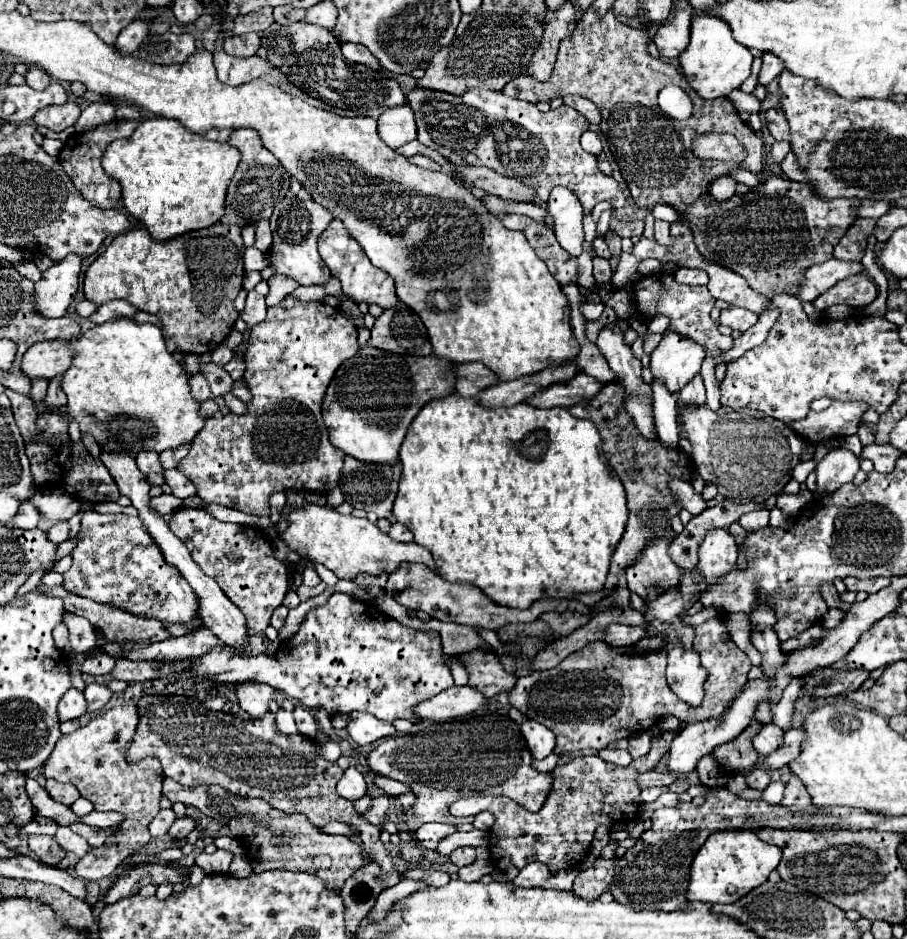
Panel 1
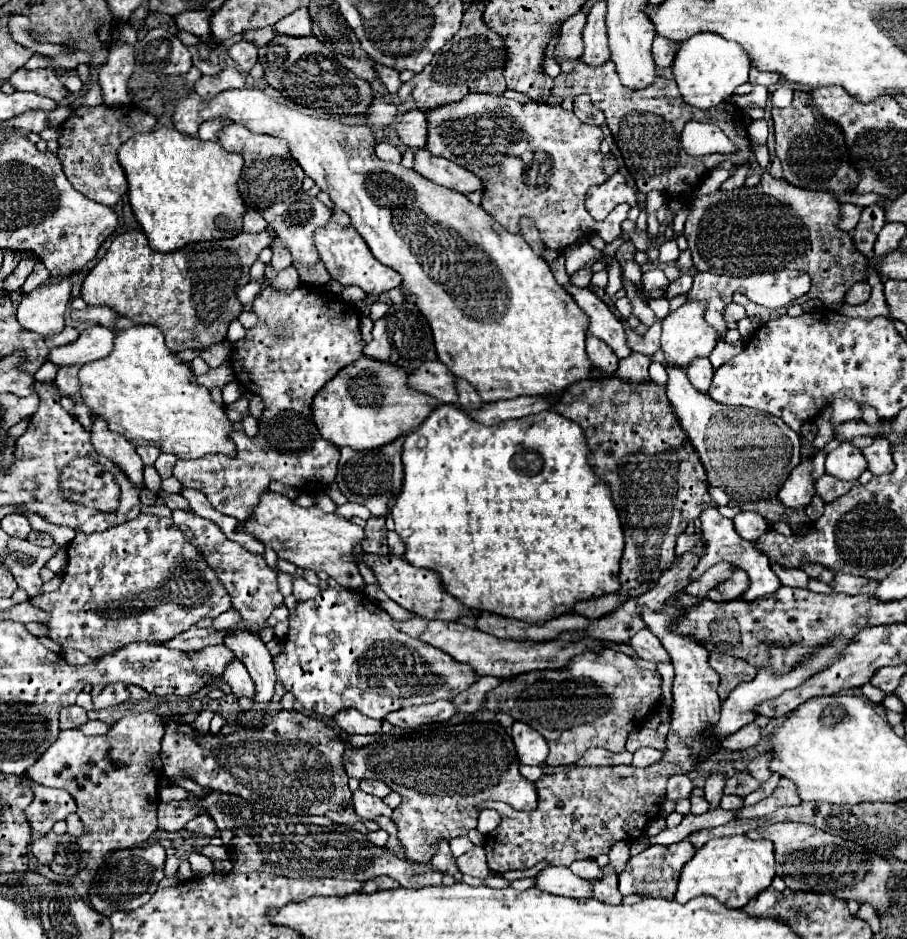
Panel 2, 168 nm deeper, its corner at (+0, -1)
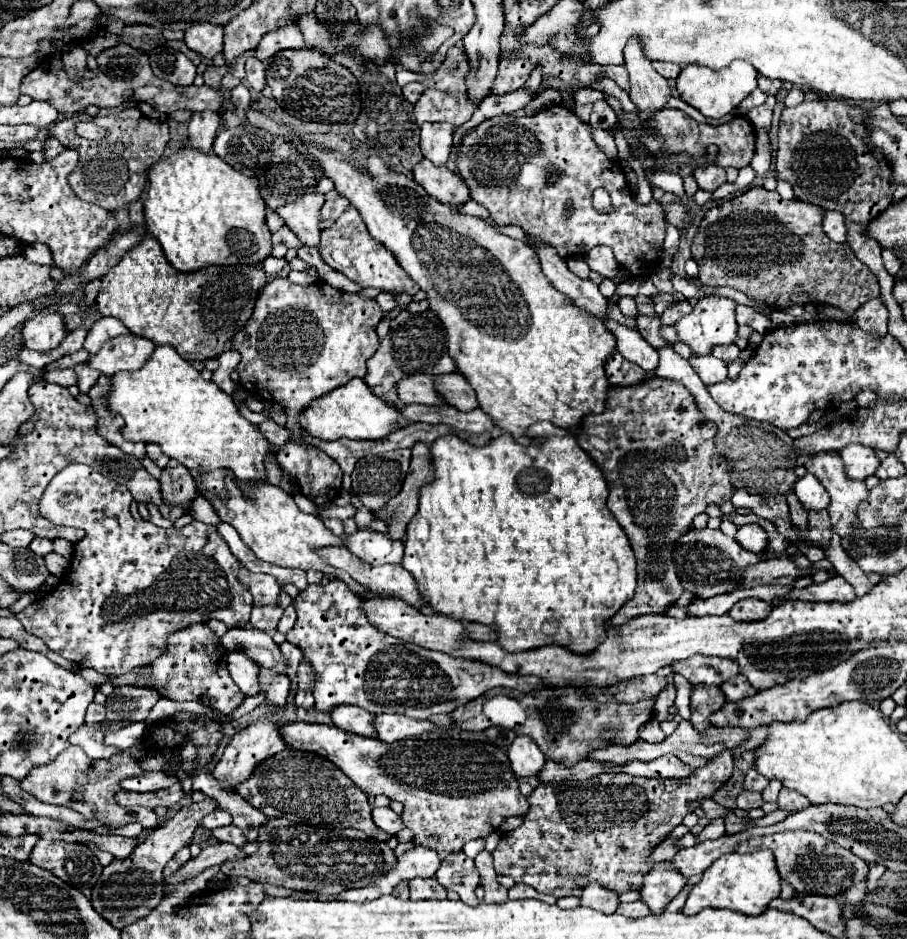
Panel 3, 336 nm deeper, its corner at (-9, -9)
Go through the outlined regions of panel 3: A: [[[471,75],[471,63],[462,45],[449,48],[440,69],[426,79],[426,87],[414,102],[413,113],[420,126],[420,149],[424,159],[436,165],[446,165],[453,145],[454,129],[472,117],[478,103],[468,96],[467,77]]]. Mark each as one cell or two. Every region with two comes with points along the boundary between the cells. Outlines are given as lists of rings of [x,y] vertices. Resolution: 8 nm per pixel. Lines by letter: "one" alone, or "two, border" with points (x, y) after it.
A: two, border (421, 126), (424, 122), (431, 121), (446, 122), (454, 128)

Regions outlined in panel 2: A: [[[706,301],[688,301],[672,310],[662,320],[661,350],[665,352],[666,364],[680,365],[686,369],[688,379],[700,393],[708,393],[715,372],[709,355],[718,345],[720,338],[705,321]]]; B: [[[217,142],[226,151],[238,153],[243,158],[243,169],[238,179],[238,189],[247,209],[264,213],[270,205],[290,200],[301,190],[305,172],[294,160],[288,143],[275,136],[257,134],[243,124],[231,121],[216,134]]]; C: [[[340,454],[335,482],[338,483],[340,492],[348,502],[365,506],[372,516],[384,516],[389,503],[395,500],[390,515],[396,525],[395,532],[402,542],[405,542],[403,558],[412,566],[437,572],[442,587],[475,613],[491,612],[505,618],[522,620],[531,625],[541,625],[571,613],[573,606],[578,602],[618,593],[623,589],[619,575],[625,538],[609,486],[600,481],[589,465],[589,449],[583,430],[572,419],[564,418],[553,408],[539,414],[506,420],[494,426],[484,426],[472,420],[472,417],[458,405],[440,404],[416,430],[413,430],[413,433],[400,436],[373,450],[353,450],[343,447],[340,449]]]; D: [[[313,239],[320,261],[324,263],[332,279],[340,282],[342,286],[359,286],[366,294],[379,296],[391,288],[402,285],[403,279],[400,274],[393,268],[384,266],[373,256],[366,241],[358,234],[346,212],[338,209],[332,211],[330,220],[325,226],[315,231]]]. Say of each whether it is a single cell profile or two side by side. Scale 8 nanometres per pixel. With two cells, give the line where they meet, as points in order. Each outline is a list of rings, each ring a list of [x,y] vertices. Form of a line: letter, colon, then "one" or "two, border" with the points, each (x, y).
A: two, border (708, 357), (698, 356), (684, 368)
B: one
C: two, border (406, 435), (401, 454), (402, 484), (395, 500)
D: one

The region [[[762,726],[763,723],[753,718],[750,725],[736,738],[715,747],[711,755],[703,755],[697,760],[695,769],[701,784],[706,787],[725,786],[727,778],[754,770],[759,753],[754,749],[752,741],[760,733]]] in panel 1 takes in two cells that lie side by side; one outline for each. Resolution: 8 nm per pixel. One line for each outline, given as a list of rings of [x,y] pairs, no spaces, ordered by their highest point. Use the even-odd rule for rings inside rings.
[[[756,718],[736,738],[729,743],[715,747],[711,753],[716,760],[720,773],[726,778],[734,777],[737,773],[746,774],[754,770],[759,753],[754,749],[752,741],[762,730],[763,723]]]
[[[703,755],[700,760],[697,760],[695,769],[701,784],[706,787],[725,786],[727,783],[728,779],[720,773],[718,764],[712,755]]]

